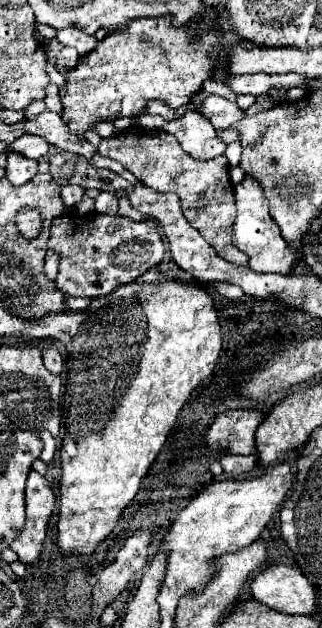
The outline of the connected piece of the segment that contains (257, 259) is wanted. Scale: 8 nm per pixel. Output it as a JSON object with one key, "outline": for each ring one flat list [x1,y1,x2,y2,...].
{"outline":[[245,174,243,182,235,186,235,200,237,200,237,218,233,224,233,244,249,256,249,268,258,273,289,274,299,262,299,256,283,240,277,222,269,214,263,188,251,174]]}

